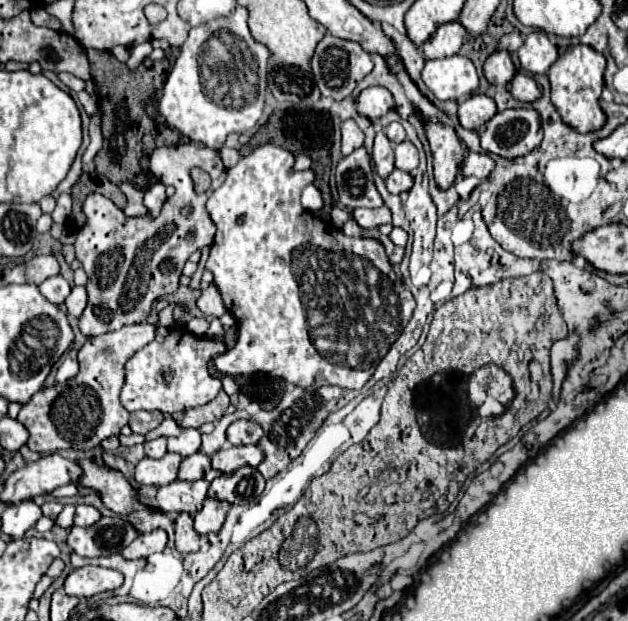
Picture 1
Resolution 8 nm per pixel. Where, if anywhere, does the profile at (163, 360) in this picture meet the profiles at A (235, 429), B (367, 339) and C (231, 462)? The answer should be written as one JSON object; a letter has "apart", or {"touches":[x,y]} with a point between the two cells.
{"A":"apart","B":{"touches":[217,356]},"C":"apart"}

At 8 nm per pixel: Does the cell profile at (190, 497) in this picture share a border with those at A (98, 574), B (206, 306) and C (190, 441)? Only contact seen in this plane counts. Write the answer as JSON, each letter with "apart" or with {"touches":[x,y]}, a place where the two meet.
{"A":"apart","B":"apart","C":"apart"}

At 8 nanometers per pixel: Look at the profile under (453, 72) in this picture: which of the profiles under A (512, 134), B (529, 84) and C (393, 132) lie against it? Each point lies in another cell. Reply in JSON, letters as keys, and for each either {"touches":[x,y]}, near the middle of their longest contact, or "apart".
{"A":"apart","B":"apart","C":"apart"}

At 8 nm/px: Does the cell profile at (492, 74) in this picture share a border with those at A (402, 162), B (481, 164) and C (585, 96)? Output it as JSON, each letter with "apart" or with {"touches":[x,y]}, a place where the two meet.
{"A":"apart","B":"apart","C":"apart"}

